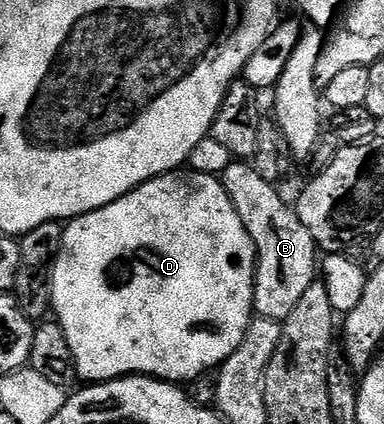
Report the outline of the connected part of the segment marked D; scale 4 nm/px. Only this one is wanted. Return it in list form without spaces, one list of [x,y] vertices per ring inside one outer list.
[[[176,170],[166,172],[163,176],[154,176],[112,204],[70,221],[64,227],[63,245],[49,273],[49,283],[54,319],[65,330],[65,338],[69,338],[69,350],[73,350],[75,365],[84,381],[106,382],[138,374],[168,382],[189,382],[202,372],[218,369],[245,338],[255,307],[255,247],[220,177]]]

